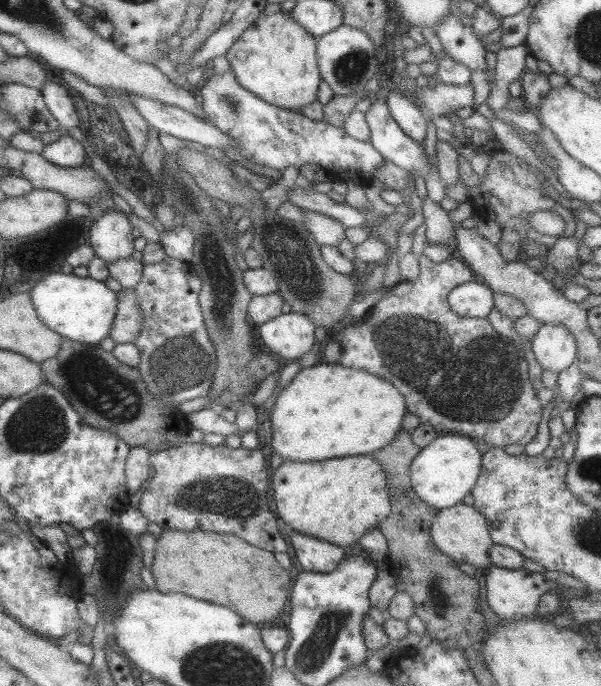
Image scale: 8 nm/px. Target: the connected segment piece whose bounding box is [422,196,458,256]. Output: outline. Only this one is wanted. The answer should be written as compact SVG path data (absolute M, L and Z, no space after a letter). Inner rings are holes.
M430 196L423 201L423 218L425 220L427 242L432 244L446 244L452 247L454 255L458 256L457 239L453 222L448 211L440 204L436 204Z

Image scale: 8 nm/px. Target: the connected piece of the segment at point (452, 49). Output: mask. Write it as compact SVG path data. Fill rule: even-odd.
M448 14L446 18L438 20L435 33L445 53L453 60L464 64L471 72L484 72L486 80L494 78L487 69L488 50L484 49L484 44L477 34L468 26L464 26L458 17Z

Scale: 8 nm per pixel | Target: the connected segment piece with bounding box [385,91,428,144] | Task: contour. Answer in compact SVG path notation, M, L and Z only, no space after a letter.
M400 91L386 93L385 99L388 103L392 118L400 126L400 129L414 143L423 144L428 131L425 114L408 97L402 95Z

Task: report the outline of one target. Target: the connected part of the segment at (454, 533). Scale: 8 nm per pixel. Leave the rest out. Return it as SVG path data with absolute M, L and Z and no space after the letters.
M459 503L448 509L440 509L431 524L431 538L440 552L459 564L466 562L480 568L492 566L489 552L495 543L489 534L488 523L484 516L472 506Z

